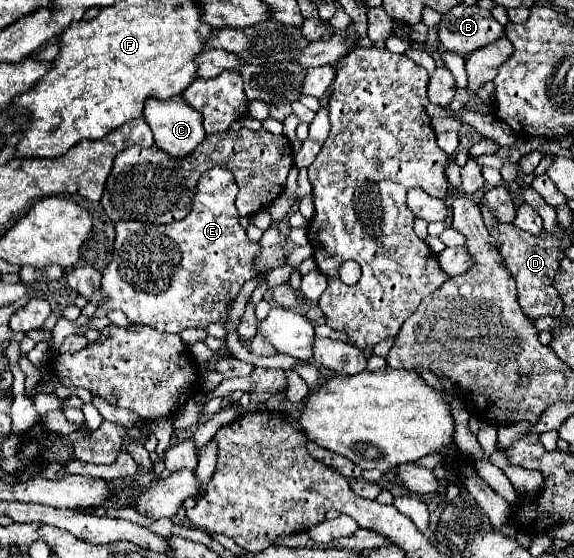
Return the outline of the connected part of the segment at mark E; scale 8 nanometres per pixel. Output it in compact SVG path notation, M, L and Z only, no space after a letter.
M214 167L210 171L206 171L200 181L198 181L198 193L196 193L196 199L194 199L194 205L192 205L192 211L182 219L182 221L176 221L176 223L170 223L170 225L148 225L148 223L140 223L140 221L116 221L116 241L114 241L114 259L110 261L110 265L102 271L102 285L100 285L100 295L104 297L104 301L100 303L98 307L98 315L96 317L106 317L110 311L124 311L126 317L136 323L136 325L150 325L158 331L164 331L164 333L180 333L182 329L186 327L198 327L198 329L204 329L206 325L210 323L224 323L226 321L226 307L234 301L234 297L238 295L238 291L242 289L242 285L256 277L254 273L254 257L258 255L258 249L260 245L258 243L250 243L248 237L246 237L246 229L240 227L240 215L236 211L236 205L234 205L234 199L238 195L238 187L236 187L236 181L232 177L230 171L222 169L222 167Z

